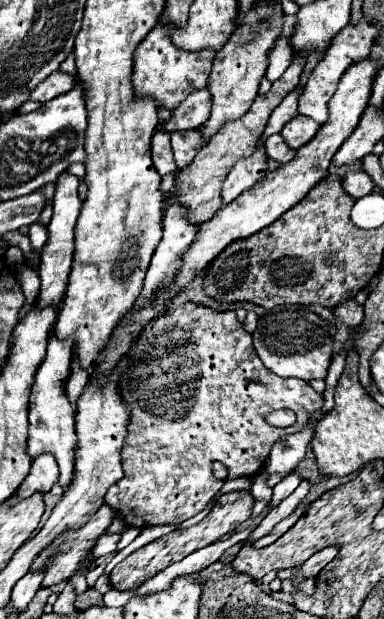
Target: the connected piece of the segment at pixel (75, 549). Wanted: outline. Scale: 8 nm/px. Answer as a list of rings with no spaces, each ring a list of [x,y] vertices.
[[[103,503],[103,505],[91,515],[91,519],[89,519],[85,525],[81,525],[81,527],[77,527],[77,529],[67,529],[67,531],[61,533],[49,547],[45,547],[45,549],[35,557],[35,561],[33,561],[31,567],[29,567],[29,571],[43,571],[43,573],[45,573],[41,587],[51,587],[51,585],[55,585],[55,583],[59,583],[59,581],[69,579],[69,577],[75,573],[75,569],[77,569],[79,557],[83,557],[83,553],[87,553],[87,549],[93,547],[93,543],[97,541],[97,537],[101,537],[101,535],[107,531],[111,519],[113,519],[113,509],[111,509],[107,503]]]

